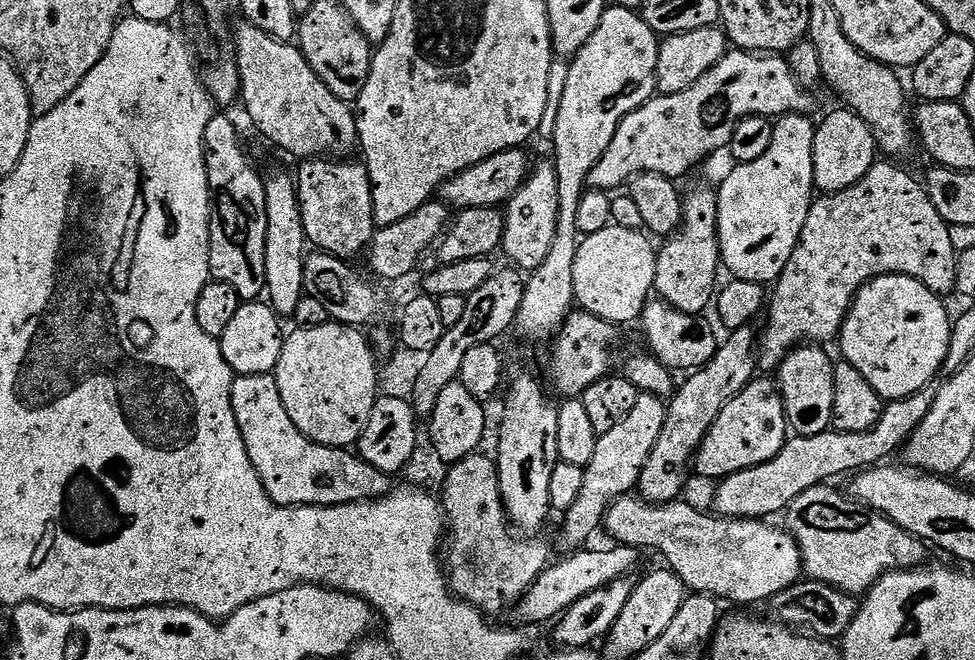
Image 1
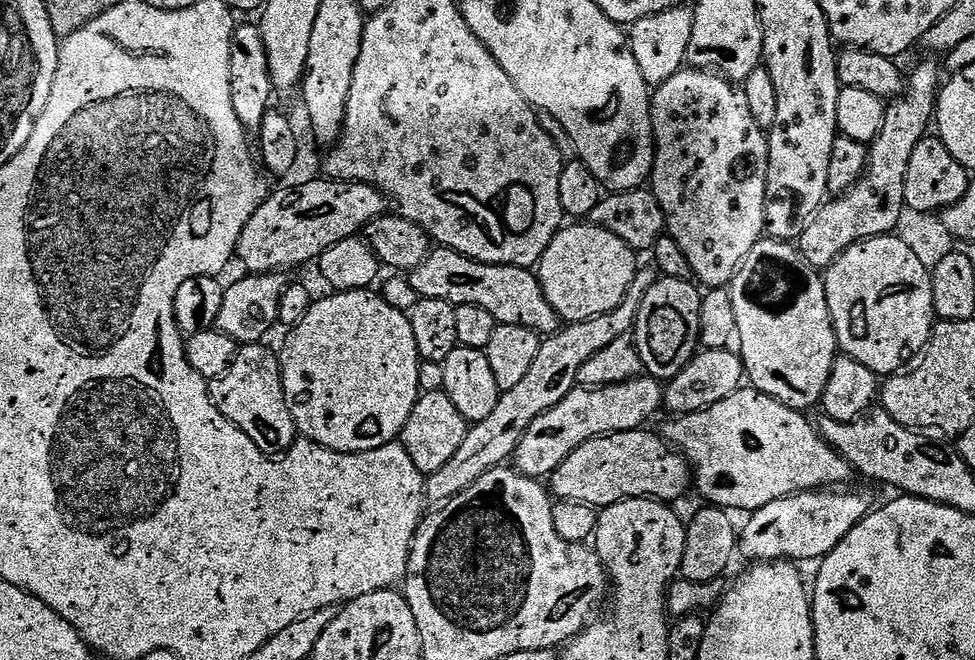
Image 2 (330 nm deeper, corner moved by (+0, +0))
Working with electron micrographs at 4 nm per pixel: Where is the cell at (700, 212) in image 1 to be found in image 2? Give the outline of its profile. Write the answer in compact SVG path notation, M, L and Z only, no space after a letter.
M685 66L651 93L652 133L656 139L656 161L650 190L662 206L666 232L682 246L692 275L705 289L728 288L740 264L765 235L764 207L768 177L768 138L754 122L743 91L715 72Z

